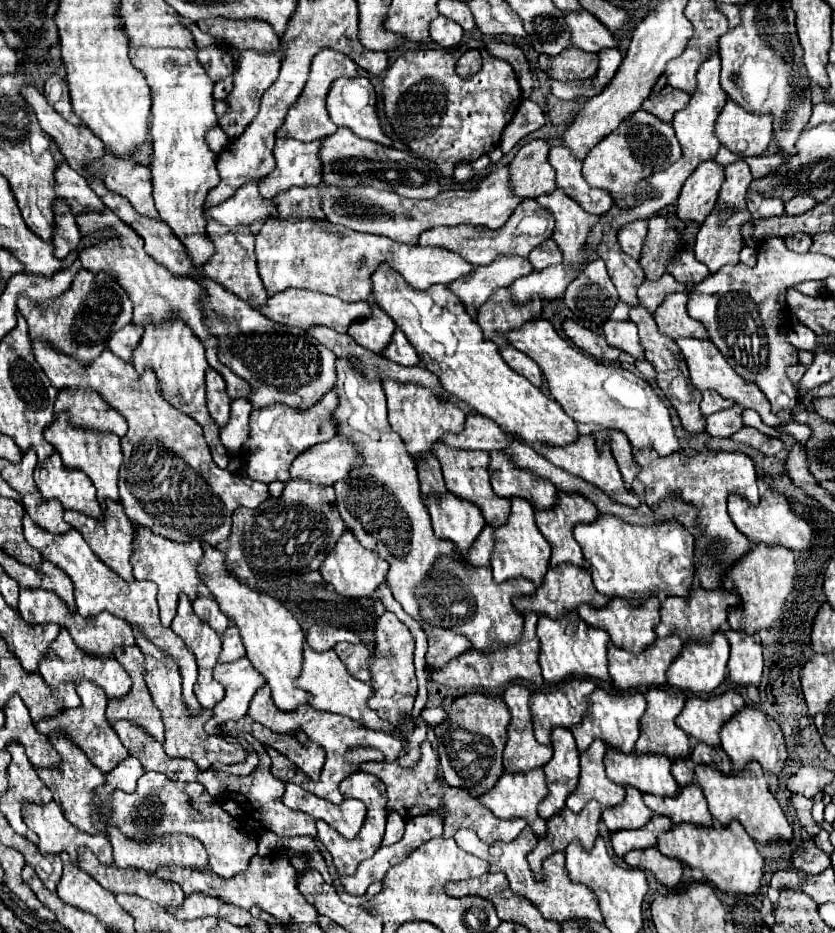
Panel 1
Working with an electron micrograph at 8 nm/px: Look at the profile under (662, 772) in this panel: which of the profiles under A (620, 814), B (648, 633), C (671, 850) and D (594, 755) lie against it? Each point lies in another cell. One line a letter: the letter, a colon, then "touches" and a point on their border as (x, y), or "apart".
A: touches (635, 788)
B: apart
C: apart
D: touches (606, 773)

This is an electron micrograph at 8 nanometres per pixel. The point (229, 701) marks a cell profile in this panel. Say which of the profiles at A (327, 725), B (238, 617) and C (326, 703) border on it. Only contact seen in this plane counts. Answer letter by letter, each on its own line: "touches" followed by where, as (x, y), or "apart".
A: touches (252, 697)
B: touches (256, 668)
C: apart

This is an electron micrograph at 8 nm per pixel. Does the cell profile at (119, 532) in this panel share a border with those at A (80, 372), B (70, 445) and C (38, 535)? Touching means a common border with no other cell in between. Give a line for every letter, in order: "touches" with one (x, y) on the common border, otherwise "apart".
A: touches (126, 513)
B: touches (109, 499)
C: touches (100, 558)

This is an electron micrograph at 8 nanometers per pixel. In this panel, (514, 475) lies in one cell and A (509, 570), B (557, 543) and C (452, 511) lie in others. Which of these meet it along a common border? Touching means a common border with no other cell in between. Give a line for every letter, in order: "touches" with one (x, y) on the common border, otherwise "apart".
A: touches (524, 499)
B: touches (549, 508)
C: apart

